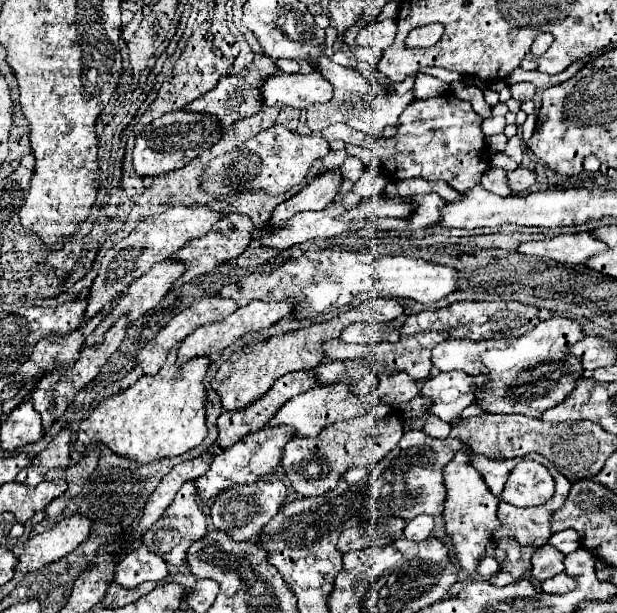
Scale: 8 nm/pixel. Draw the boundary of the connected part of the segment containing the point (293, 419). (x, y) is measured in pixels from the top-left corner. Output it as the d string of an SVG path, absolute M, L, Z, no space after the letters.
M350 382L316 386L314 390L308 390L304 394L290 398L282 406L282 410L278 410L278 414L270 420L270 426L286 424L286 426L292 426L298 432L298 436L316 436L318 432L322 432L322 428L326 428L334 422L340 422L340 420L352 420L362 414L368 414L378 404L380 404L380 398L374 394L352 394Z

